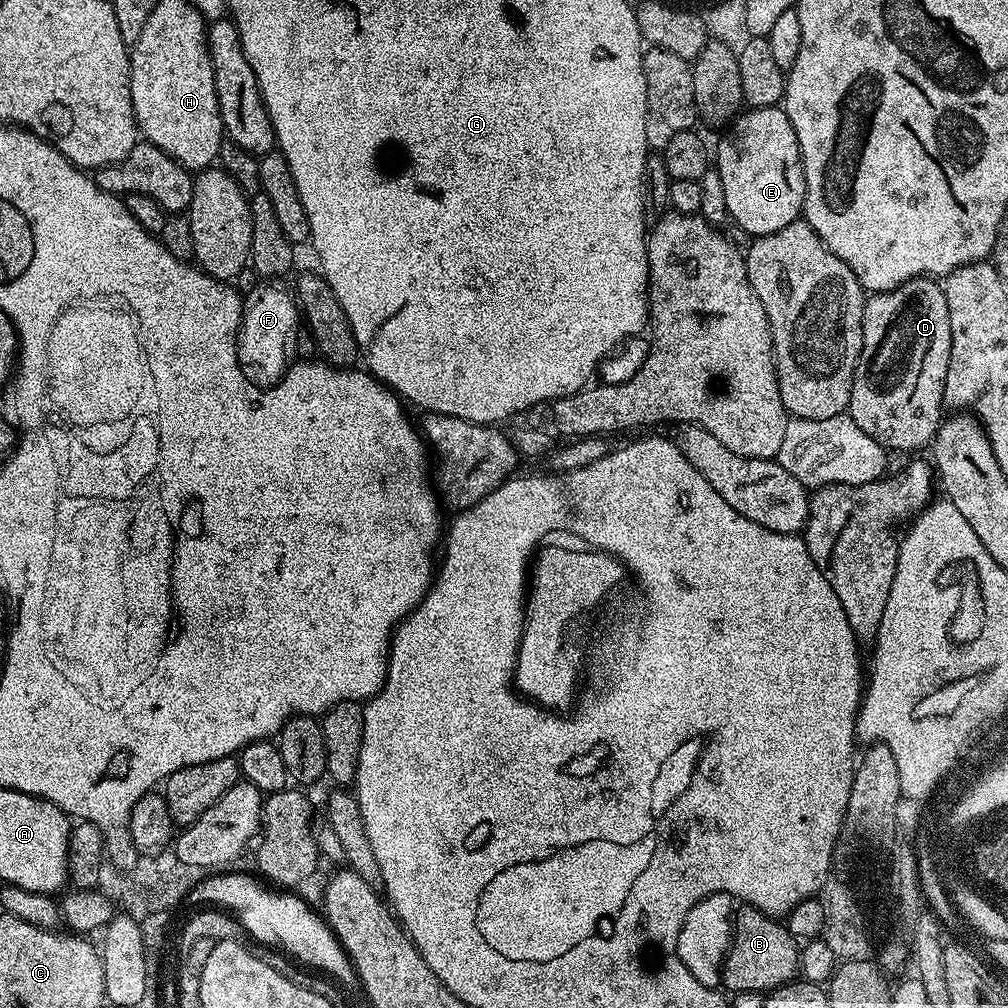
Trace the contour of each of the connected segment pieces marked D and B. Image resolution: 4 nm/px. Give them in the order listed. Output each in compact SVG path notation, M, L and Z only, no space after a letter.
M915 276L913 280L907 280L906 282L902 282L897 288L894 290L890 290L889 292L878 292L872 295L869 295L867 299L864 301L864 317L862 318L862 350L860 351L860 356L856 359L856 369L854 370L854 382L852 383L852 389L850 390L850 402L848 403L848 411L849 416L852 416L854 422L858 424L870 436L872 439L876 439L878 443L882 447L893 447L897 454L903 454L903 452L912 452L908 454L916 454L919 448L927 449L929 445L931 445L932 441L936 439L936 431L940 428L942 423L942 415L940 416L940 412L943 413L945 411L944 406L944 383L946 382L946 370L948 369L948 363L950 362L950 342L952 339L950 338L950 310L946 306L946 294L944 293L944 289L942 287L941 281L939 279L930 277L930 276Z
M745 903L744 908L737 907L734 912L734 923L732 926L732 943L728 948L728 954L724 960L722 984L723 987L729 988L729 993L735 994L737 992L763 992L765 994L776 991L777 988L783 984L791 984L793 980L797 979L800 971L800 949L801 945L798 943L795 936L790 934L790 930L779 919L768 916L763 910L756 908L750 903Z

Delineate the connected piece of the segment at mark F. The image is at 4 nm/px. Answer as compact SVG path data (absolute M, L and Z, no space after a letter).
M257 286L247 293L243 306L244 317L240 319L240 337L236 340L240 369L257 388L271 388L283 380L290 367L288 355L293 355L296 332L302 324L300 309L291 291L283 292L280 288L263 286Z

